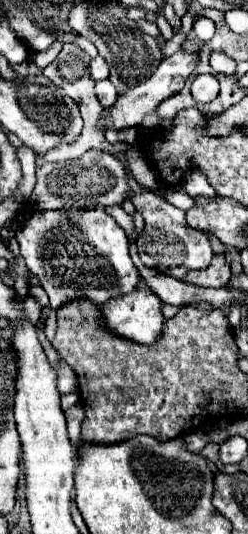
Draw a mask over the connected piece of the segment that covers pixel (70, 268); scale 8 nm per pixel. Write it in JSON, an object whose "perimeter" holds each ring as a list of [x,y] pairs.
{"perimeter":[[[102,209],[30,213],[20,221],[16,239],[30,273],[40,277],[40,285],[50,297],[52,311],[66,301],[80,297],[106,303],[114,297],[132,293],[140,283],[138,269],[128,253],[128,237],[124,229]]]}

